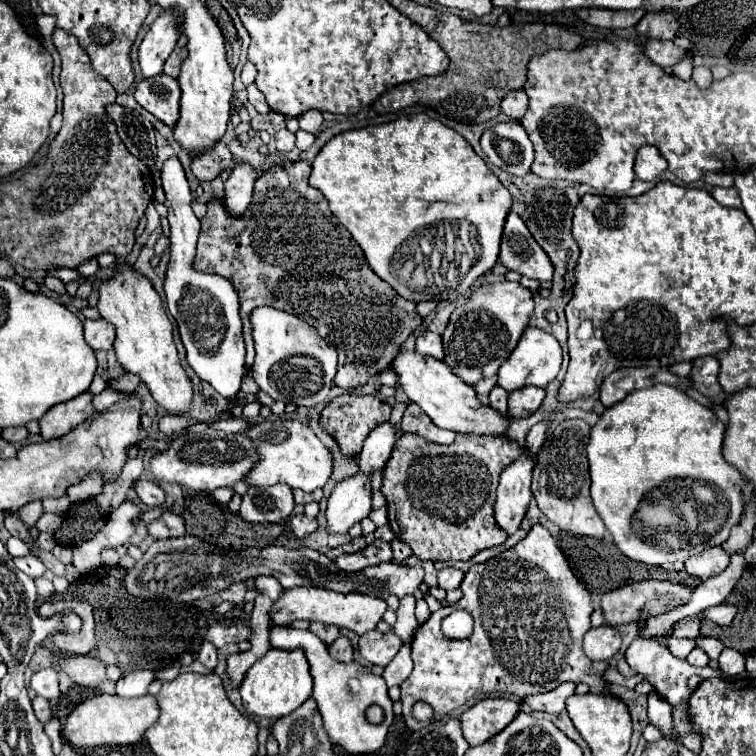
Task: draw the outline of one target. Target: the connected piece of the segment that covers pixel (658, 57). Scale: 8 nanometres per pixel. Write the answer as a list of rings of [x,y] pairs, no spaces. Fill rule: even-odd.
[[[650,39],[650,41],[644,45],[644,53],[646,53],[656,65],[660,65],[662,69],[674,67],[676,63],[680,63],[680,61],[686,57],[684,49],[676,47],[672,41],[656,41],[656,39]]]

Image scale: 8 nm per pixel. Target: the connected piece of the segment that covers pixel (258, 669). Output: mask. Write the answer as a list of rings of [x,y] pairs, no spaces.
[[[270,649],[258,663],[248,669],[244,683],[240,685],[242,705],[250,717],[266,717],[276,721],[280,717],[290,715],[312,695],[312,677],[308,671],[308,661],[300,649],[282,651]]]

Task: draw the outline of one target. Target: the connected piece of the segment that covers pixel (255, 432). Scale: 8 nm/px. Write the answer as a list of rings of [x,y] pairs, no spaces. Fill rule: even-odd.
[[[262,419],[258,423],[252,423],[244,431],[244,437],[250,437],[258,453],[258,461],[242,477],[242,481],[248,483],[248,487],[268,487],[276,483],[288,483],[292,489],[302,489],[312,493],[314,489],[324,487],[326,481],[330,479],[332,457],[328,449],[320,443],[320,439],[312,433],[312,429],[308,425],[302,425],[300,421]]]

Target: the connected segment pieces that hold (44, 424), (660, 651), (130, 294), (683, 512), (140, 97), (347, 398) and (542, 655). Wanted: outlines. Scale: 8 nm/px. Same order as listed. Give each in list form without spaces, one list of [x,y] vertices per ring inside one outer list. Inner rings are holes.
[[[84,391],[78,397],[48,409],[48,413],[44,413],[44,417],[40,419],[40,435],[44,439],[62,437],[92,415],[94,415],[92,393]]]
[[[634,639],[632,645],[628,647],[626,651],[626,661],[628,665],[646,677],[646,681],[652,683],[652,687],[656,689],[656,693],[660,697],[664,697],[670,705],[676,705],[676,701],[684,701],[684,697],[690,695],[690,689],[686,687],[686,681],[690,675],[700,675],[702,679],[708,679],[708,677],[716,677],[716,679],[724,679],[724,671],[722,669],[710,669],[710,667],[704,667],[704,669],[692,669],[684,659],[678,659],[674,657],[668,649],[664,649],[662,645],[658,645],[654,639]]]
[[[130,267],[120,269],[116,277],[100,285],[98,311],[116,329],[114,351],[122,369],[138,375],[162,409],[174,415],[184,415],[192,405],[192,381],[180,365],[172,337],[172,323],[152,283]]]
[[[654,385],[654,387],[642,389],[642,391],[630,393],[626,399],[622,399],[620,403],[614,403],[612,407],[608,407],[600,415],[600,421],[590,431],[590,443],[588,443],[588,463],[590,463],[590,479],[592,479],[590,493],[592,493],[592,499],[594,499],[594,507],[600,513],[606,529],[610,531],[616,547],[626,557],[630,557],[634,561],[642,561],[642,563],[648,563],[648,565],[658,565],[658,567],[666,567],[668,569],[674,561],[686,561],[686,557],[702,553],[704,549],[718,547],[720,543],[724,543],[728,539],[730,529],[740,521],[744,501],[750,499],[752,487],[742,479],[742,475],[736,469],[732,469],[722,459],[722,437],[724,437],[724,431],[726,431],[726,425],[708,407],[696,403],[686,393],[682,393],[680,389],[670,387],[670,385]],[[696,485],[712,485],[712,511],[696,511],[698,509],[698,495],[694,491]]]
[[[160,73],[138,83],[134,99],[152,115],[156,115],[168,127],[174,127],[178,121],[178,101],[180,87],[178,81]]]
[[[340,395],[320,415],[320,427],[338,443],[344,455],[356,457],[370,429],[372,407],[380,407],[376,395]]]
[[[540,523],[532,525],[528,535],[518,545],[496,555],[486,563],[472,565],[470,571],[464,575],[460,589],[464,593],[462,599],[456,601],[454,605],[442,607],[436,613],[432,613],[430,619],[424,625],[420,625],[414,635],[412,641],[414,671],[400,685],[402,715],[406,719],[408,729],[412,731],[422,729],[422,725],[418,725],[418,721],[412,719],[410,715],[410,709],[416,701],[430,703],[434,709],[434,719],[440,719],[450,711],[462,707],[468,699],[472,699],[478,693],[490,693],[490,695],[500,693],[518,699],[528,699],[538,693],[548,693],[550,689],[556,689],[560,683],[572,679],[574,683],[586,683],[590,687],[590,693],[594,695],[608,695],[610,683],[604,679],[608,663],[590,661],[582,651],[582,639],[590,629],[590,615],[594,611],[592,597],[588,589],[584,589],[584,585],[572,573],[566,557],[556,545],[556,539],[544,525]],[[456,609],[468,611],[474,619],[474,631],[464,641],[446,639],[440,631],[442,619]]]

